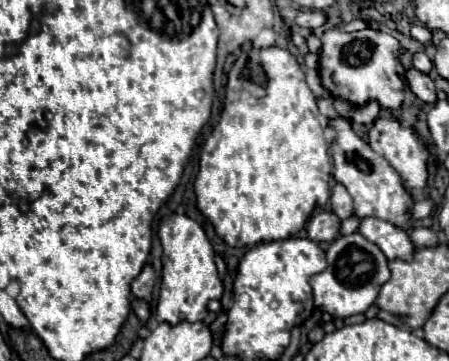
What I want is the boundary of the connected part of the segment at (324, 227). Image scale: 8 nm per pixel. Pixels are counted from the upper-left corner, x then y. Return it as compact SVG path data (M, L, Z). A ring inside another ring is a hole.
M319 211L309 219L307 233L309 233L309 239L317 243L331 243L337 237L341 237L339 227L341 227L341 219L335 213Z

